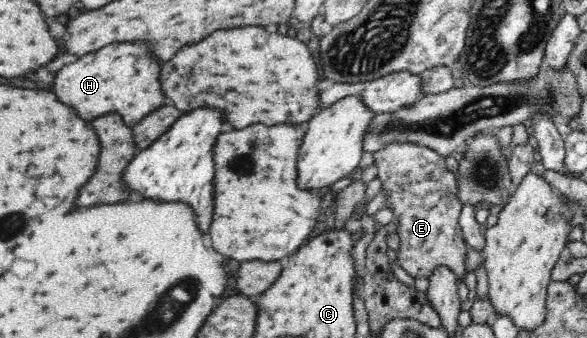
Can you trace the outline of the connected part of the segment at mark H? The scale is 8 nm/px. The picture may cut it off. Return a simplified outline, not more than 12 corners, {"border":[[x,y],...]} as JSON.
{"border":[[144,43],[64,65],[52,89],[86,121],[133,128],[166,104]]}

